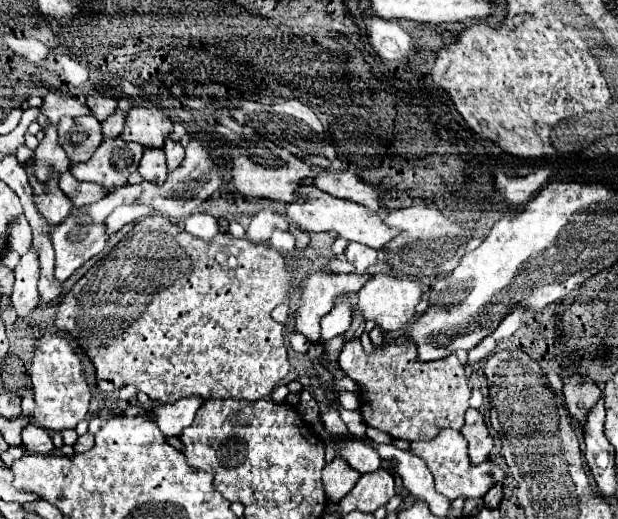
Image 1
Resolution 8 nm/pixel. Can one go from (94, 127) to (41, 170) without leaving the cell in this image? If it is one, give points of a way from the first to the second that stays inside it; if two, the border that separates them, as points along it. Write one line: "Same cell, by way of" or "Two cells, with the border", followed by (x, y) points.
Two cells, with the border (57, 126), (59, 134), (59, 143), (64, 147), (64, 150), (67, 152), (67, 155), (71, 160), (71, 165)

